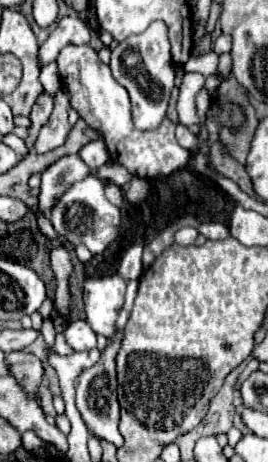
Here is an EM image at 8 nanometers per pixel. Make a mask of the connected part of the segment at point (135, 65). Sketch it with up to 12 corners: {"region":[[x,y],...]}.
{"region":[[168,27],[112,49],[136,129],[156,129],[174,89]]}

